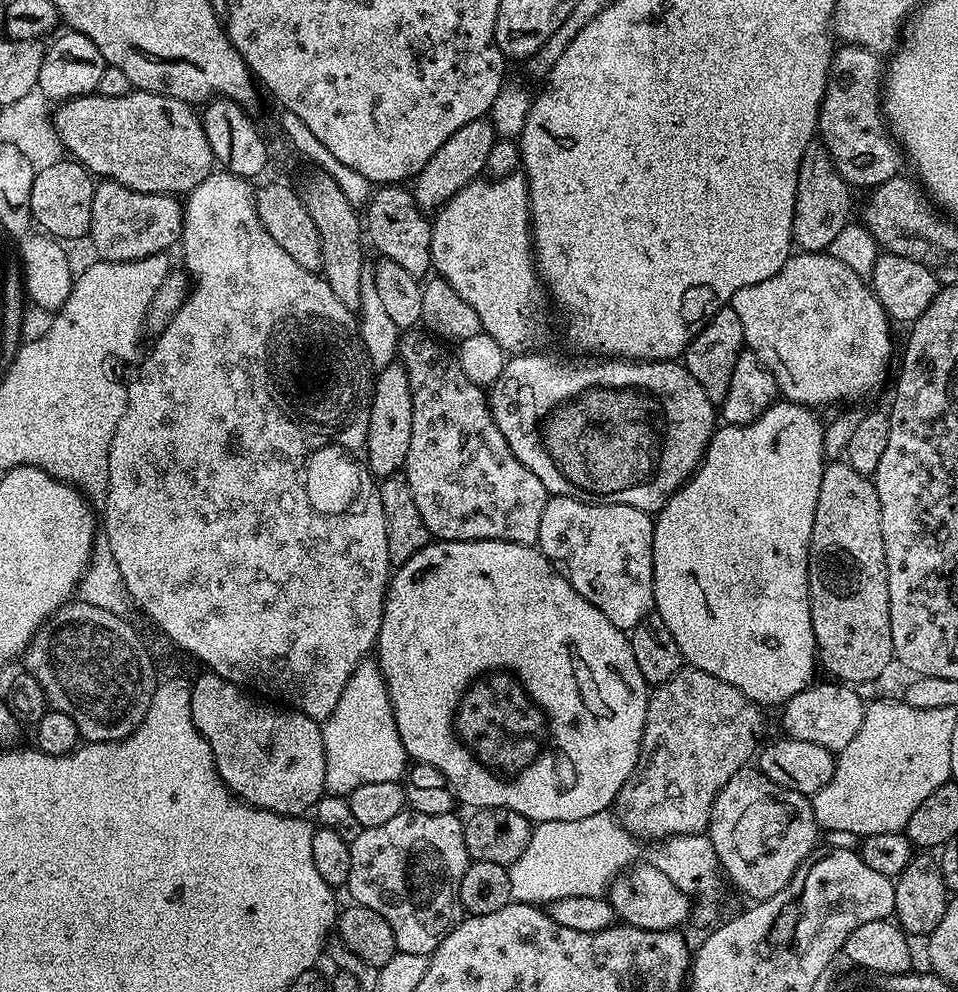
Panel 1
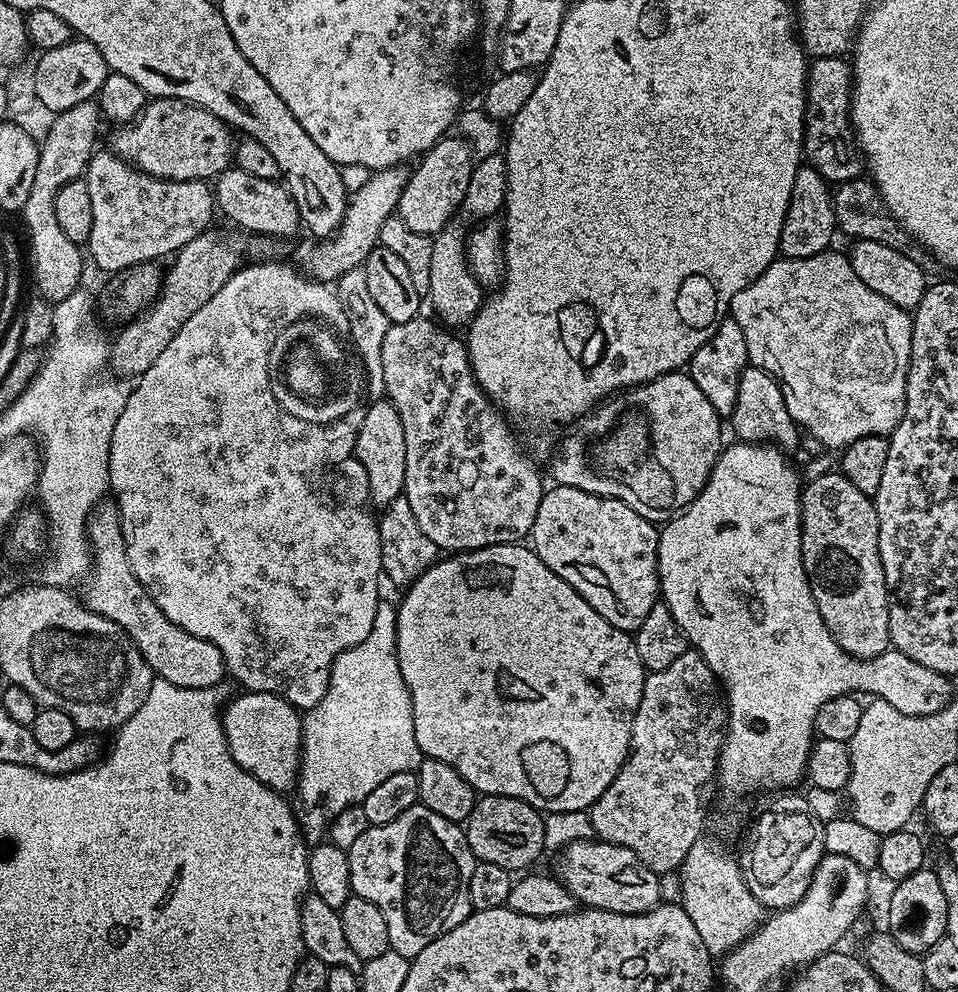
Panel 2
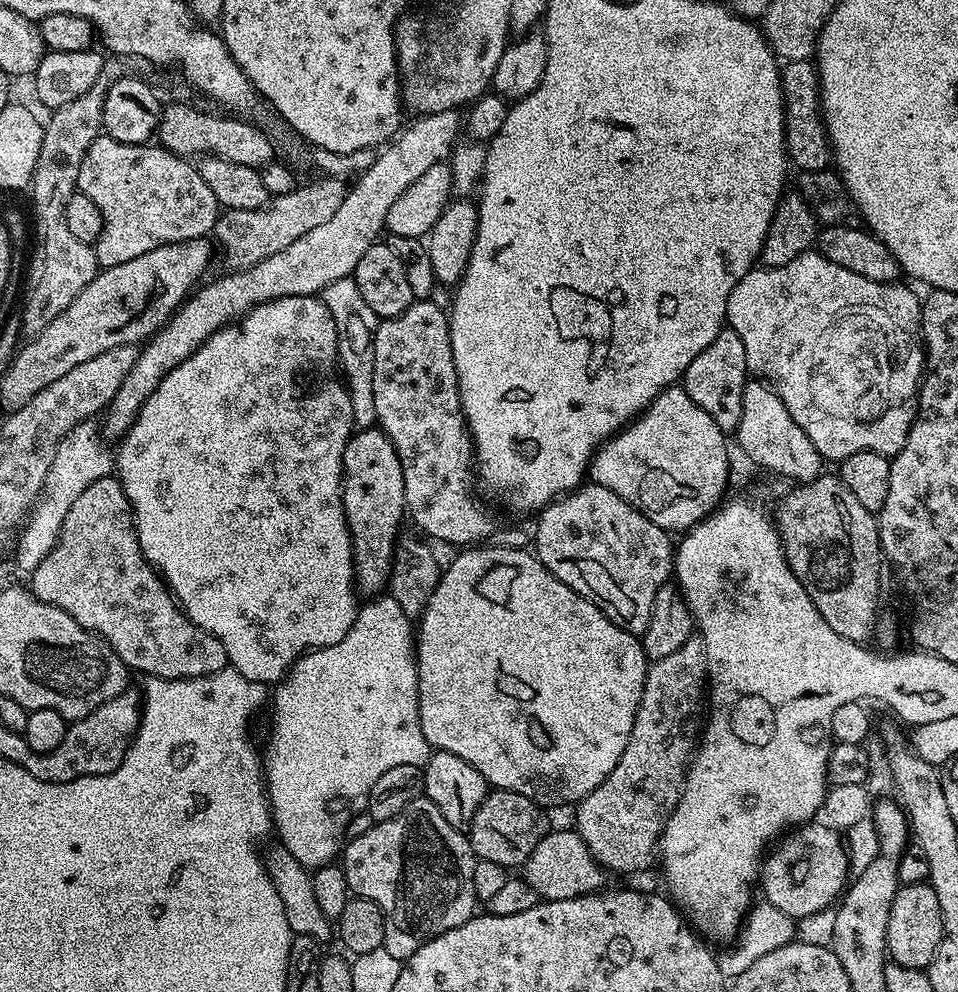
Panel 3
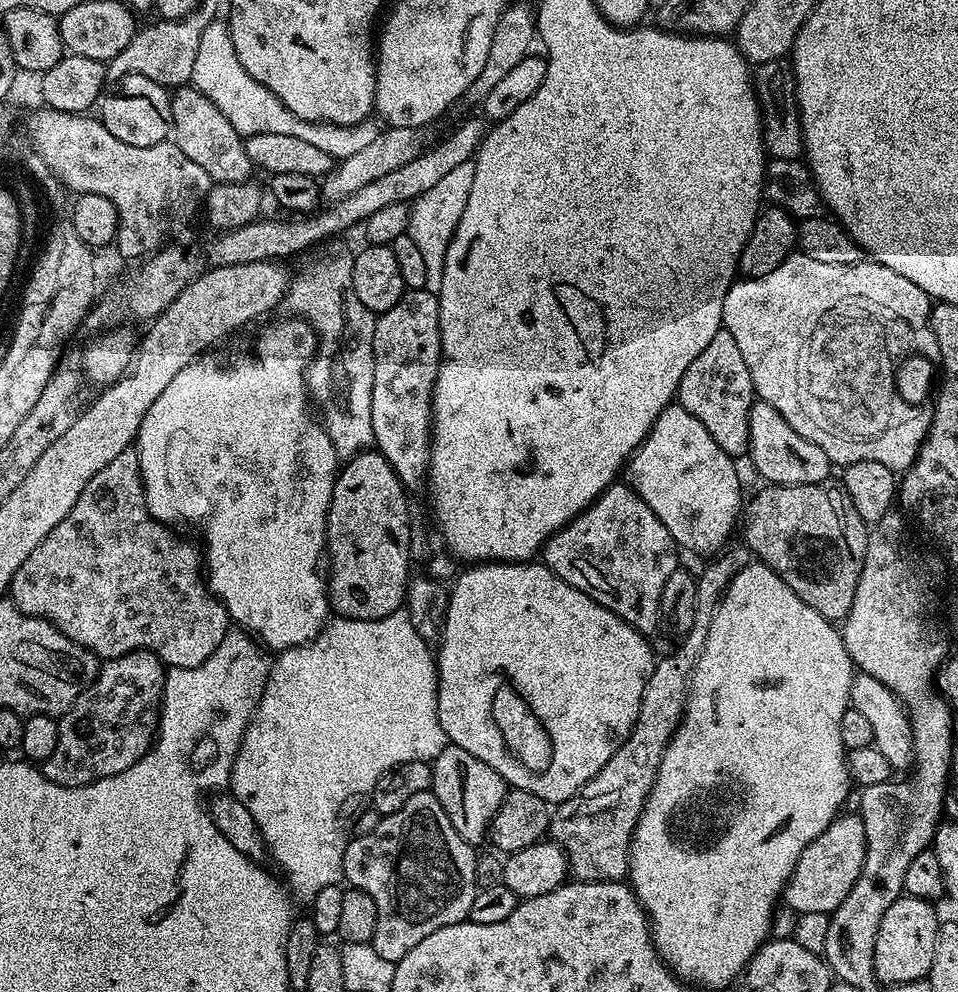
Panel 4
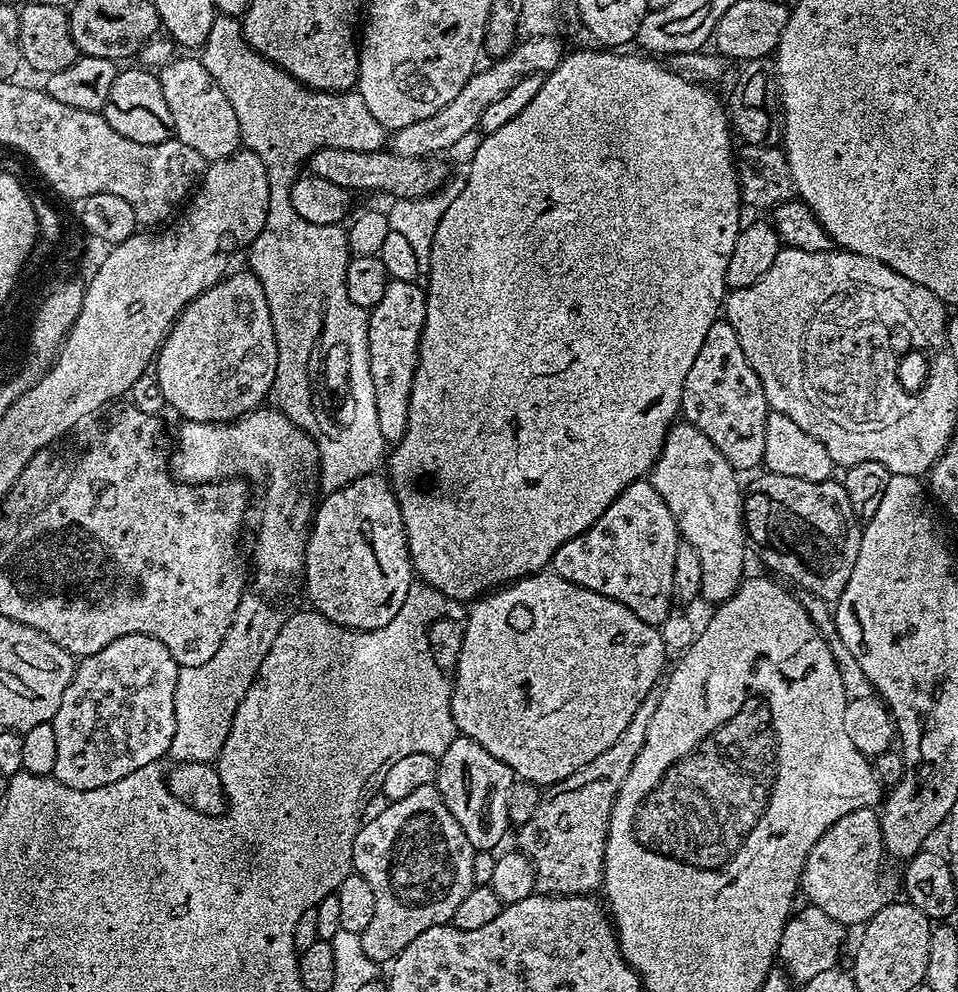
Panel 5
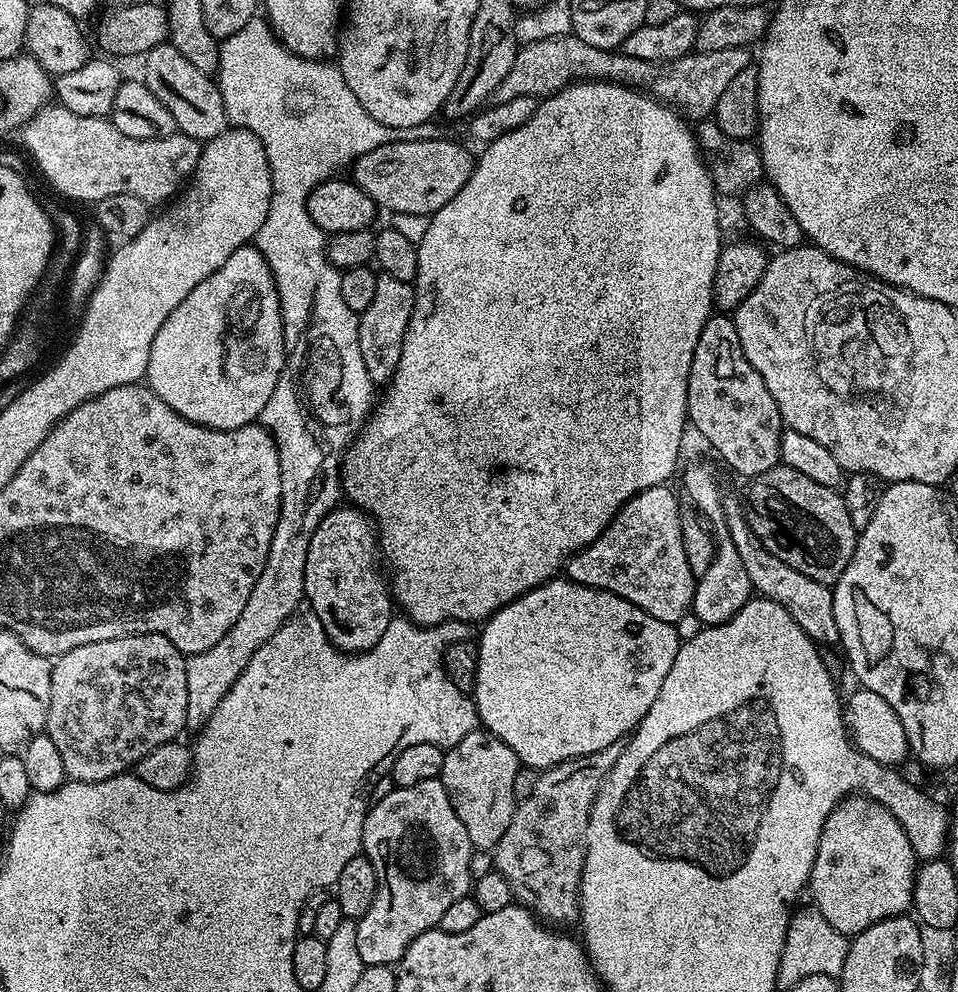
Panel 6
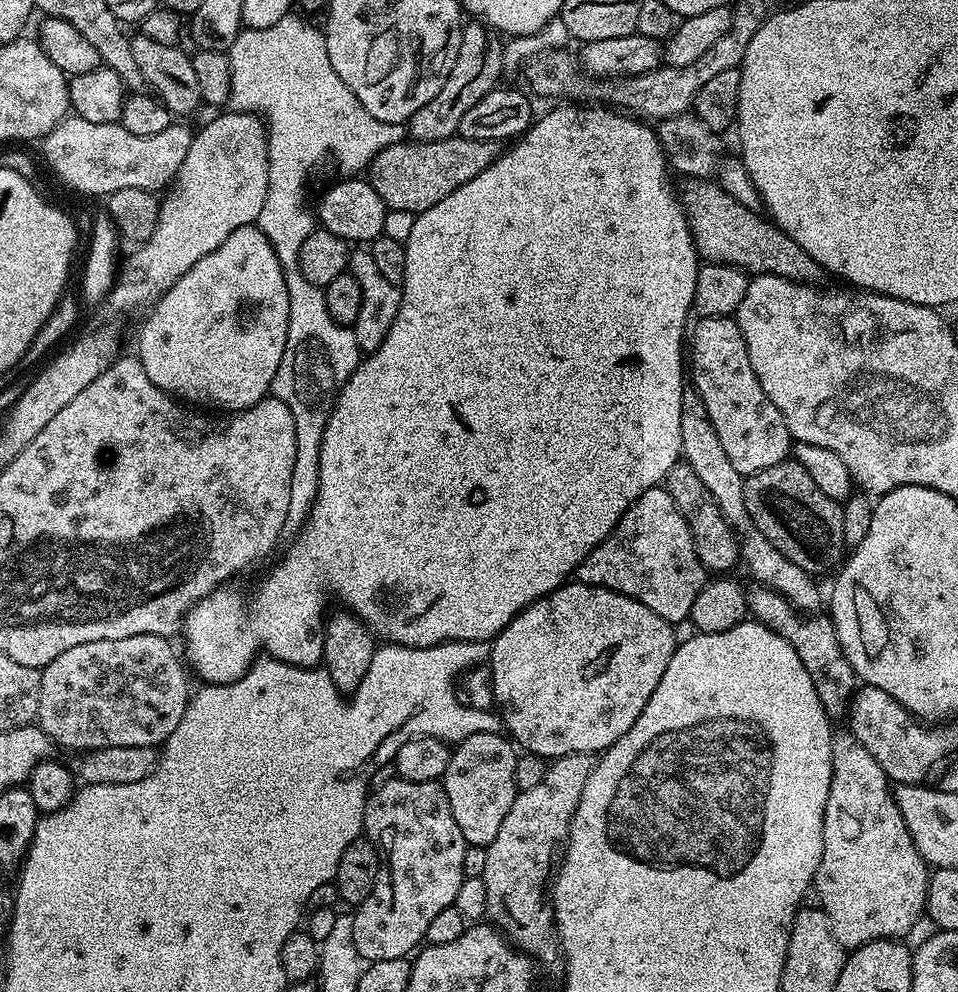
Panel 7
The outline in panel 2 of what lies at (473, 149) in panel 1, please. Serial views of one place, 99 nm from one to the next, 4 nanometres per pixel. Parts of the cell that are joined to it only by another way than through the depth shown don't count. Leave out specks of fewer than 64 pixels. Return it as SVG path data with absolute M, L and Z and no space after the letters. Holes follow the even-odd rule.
M445 136L424 154L409 173L407 186L399 198L396 215L415 233L434 236L452 220L458 210L466 189L470 184L470 174L474 157L472 149L459 136Z

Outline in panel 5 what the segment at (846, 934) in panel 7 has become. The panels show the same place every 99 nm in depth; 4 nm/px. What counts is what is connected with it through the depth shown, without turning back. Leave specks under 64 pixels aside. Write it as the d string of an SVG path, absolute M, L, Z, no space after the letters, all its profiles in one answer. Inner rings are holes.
M859 808L838 818L838 822L834 822L834 826L830 826L826 834L818 838L818 842L814 842L800 875L800 888L803 895L804 892L808 895L807 903L811 907L830 914L830 918L834 918L839 924L863 926L871 916L878 914L878 910L882 910L890 902L888 880L884 877L884 860L886 861L886 853L882 842L880 817L871 808Z

